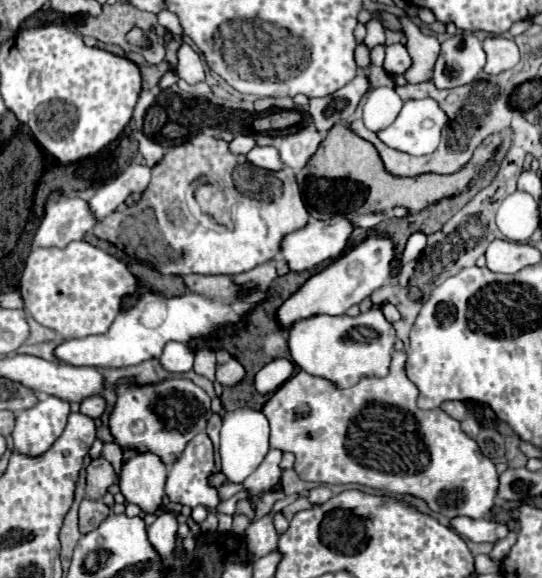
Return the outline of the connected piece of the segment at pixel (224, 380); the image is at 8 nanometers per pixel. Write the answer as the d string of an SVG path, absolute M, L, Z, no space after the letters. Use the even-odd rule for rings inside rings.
M230 359L224 365L216 365L216 381L224 387L236 385L242 377L244 377L244 367L236 359Z

